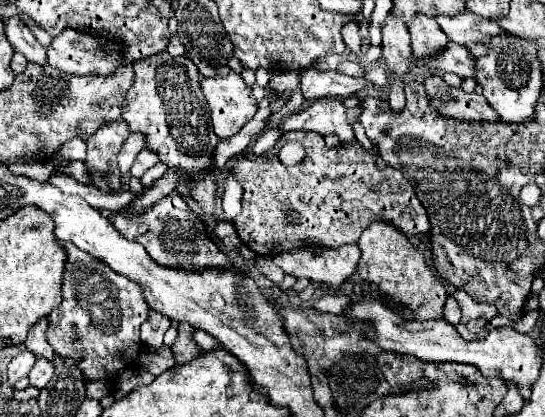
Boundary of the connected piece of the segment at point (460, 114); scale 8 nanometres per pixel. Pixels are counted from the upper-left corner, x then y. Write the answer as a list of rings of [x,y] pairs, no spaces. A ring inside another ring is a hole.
[[[439,75],[423,81],[431,107],[445,117],[463,121],[499,121],[487,99],[477,93],[465,93],[461,87],[449,87]]]

